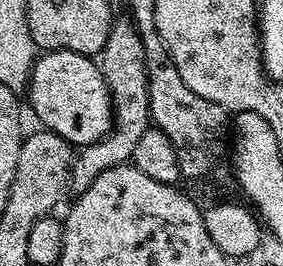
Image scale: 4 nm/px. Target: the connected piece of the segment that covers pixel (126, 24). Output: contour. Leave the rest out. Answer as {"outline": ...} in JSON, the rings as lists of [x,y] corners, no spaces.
{"outline":[[[114,18],[113,27],[109,30],[109,36],[99,56],[99,66],[109,90],[109,96],[113,99],[113,130],[108,135],[103,136],[97,143],[87,145],[76,152],[67,183],[70,188],[74,187],[74,192],[77,193],[86,191],[91,185],[91,181],[99,173],[103,173],[112,167],[128,164],[133,158],[135,145],[138,143],[139,137],[143,137],[143,133],[147,133],[147,129],[151,126],[149,118],[149,63],[145,60],[145,41],[142,32],[138,31],[132,18]]]}

